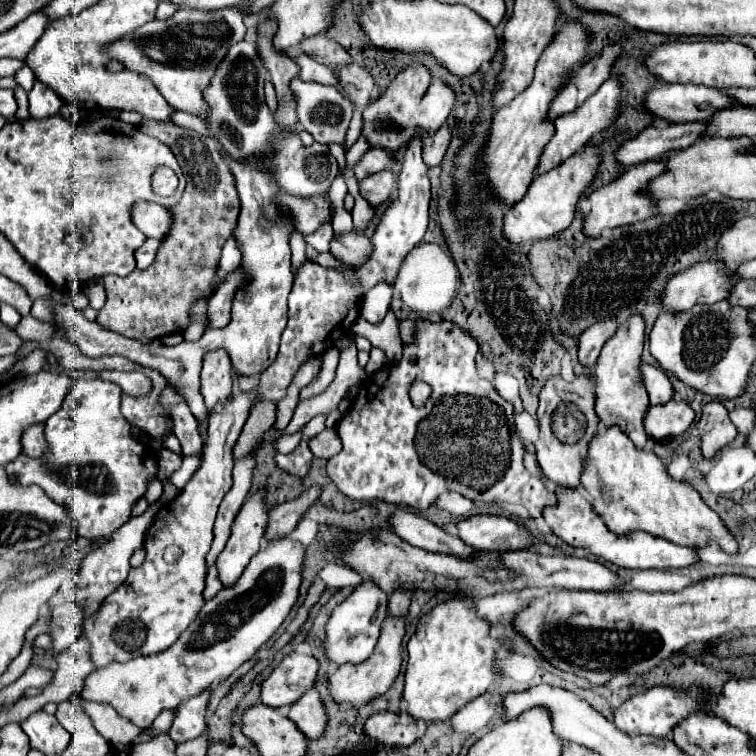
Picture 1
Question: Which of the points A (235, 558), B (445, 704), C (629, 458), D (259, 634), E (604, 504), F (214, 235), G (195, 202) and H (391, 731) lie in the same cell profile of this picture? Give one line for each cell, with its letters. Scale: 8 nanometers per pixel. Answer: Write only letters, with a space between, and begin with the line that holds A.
A
B
C E
D
F G
H

